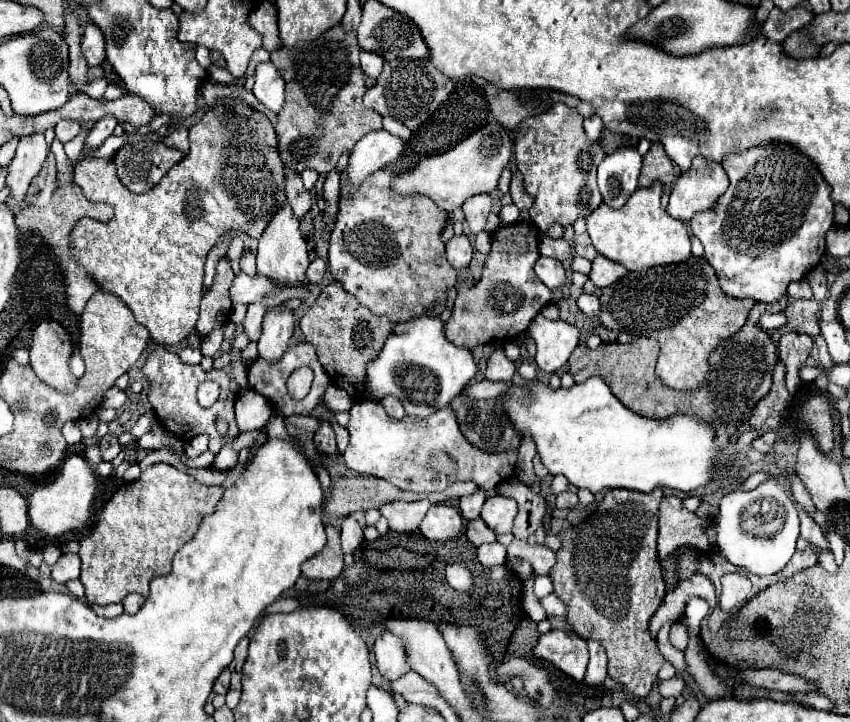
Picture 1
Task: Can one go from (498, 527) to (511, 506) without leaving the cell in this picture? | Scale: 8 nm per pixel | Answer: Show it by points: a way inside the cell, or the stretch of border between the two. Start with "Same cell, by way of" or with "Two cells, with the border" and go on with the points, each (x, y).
Same cell, by way of (507, 518)

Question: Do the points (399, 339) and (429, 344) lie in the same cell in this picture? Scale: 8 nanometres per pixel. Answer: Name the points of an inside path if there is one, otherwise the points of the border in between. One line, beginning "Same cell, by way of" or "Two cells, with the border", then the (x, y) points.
Same cell, by way of (414, 338)

